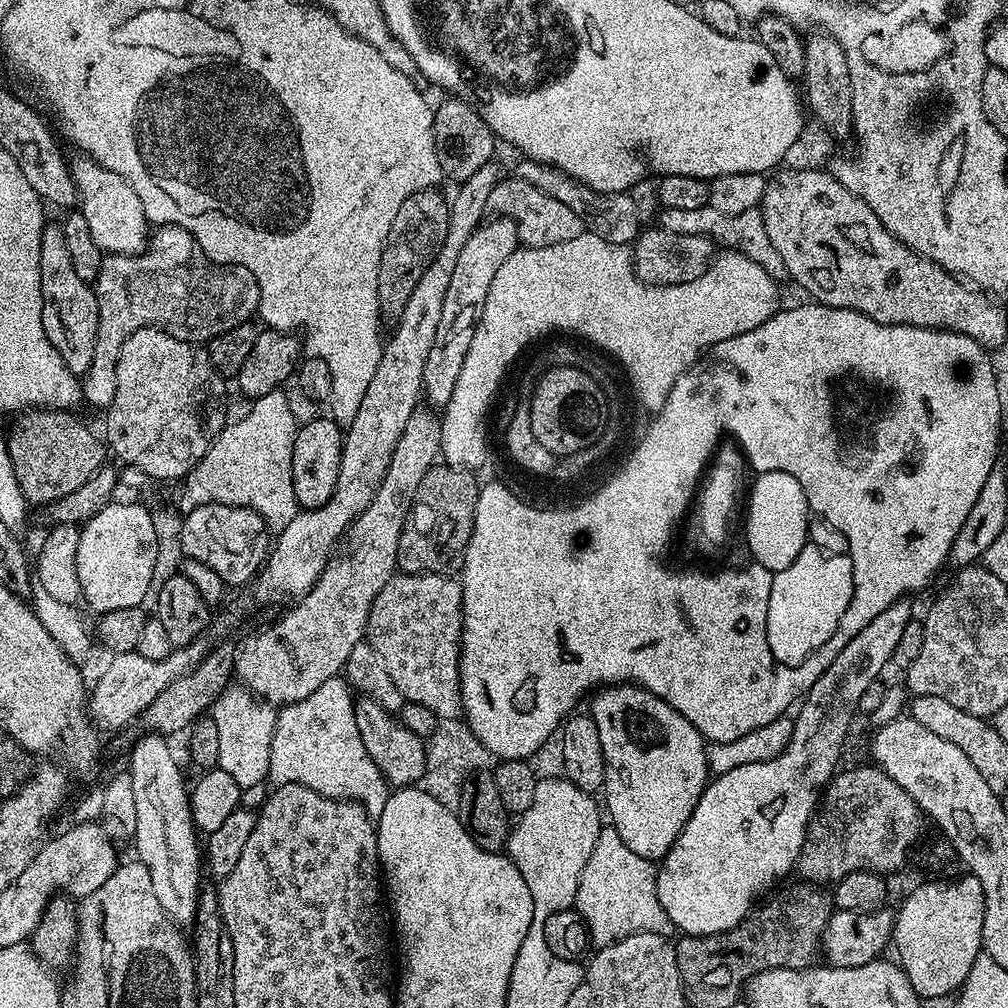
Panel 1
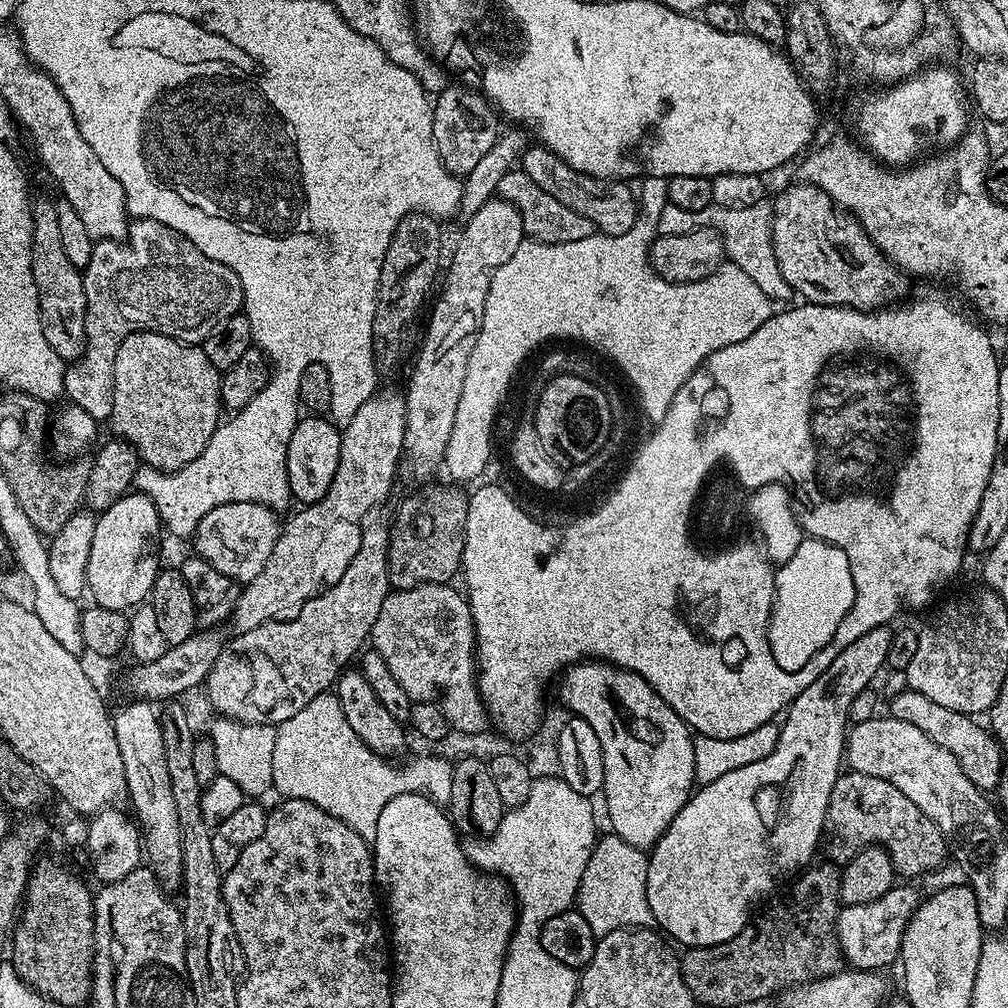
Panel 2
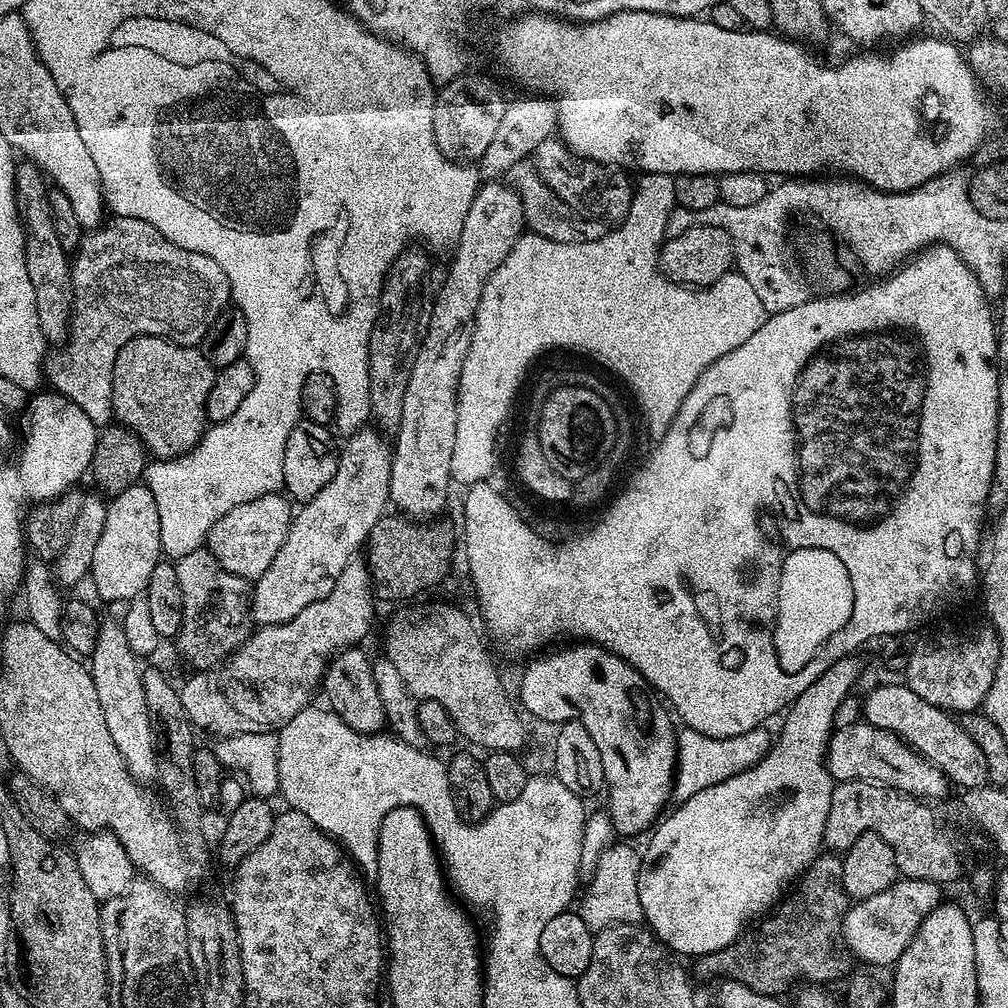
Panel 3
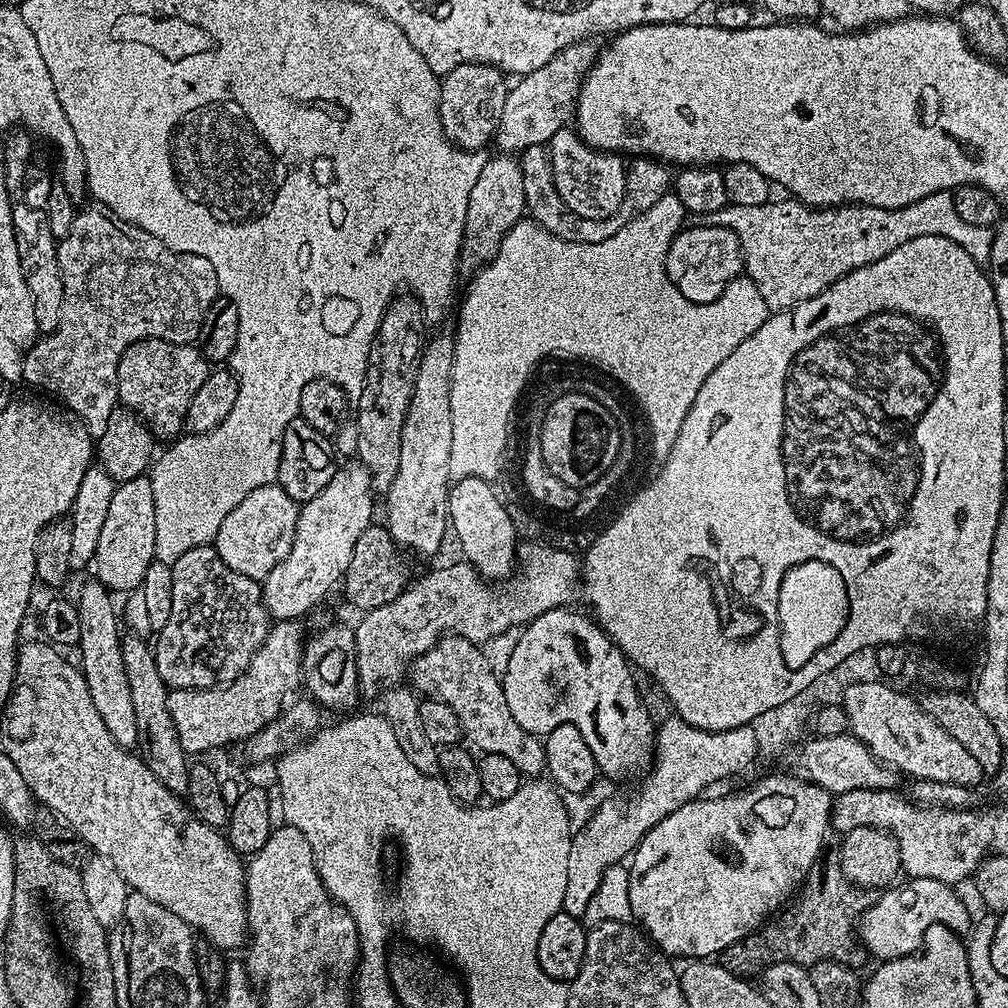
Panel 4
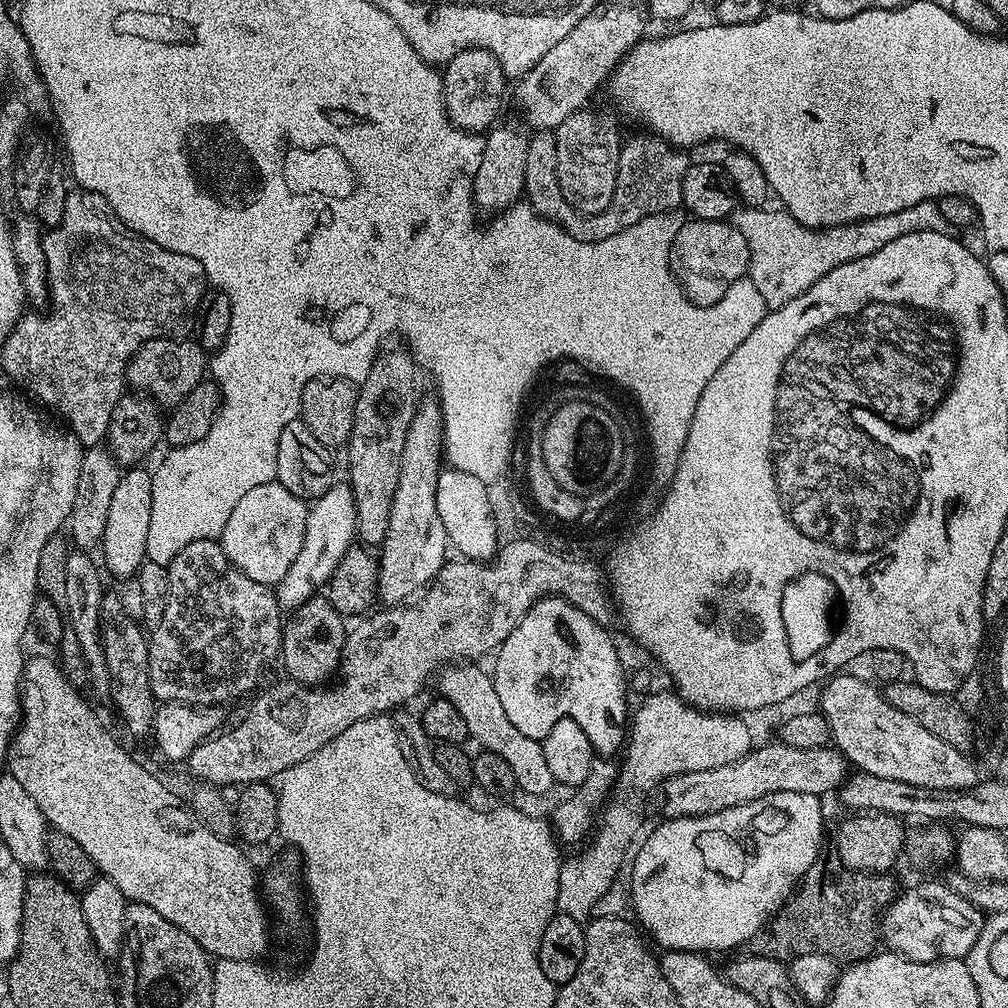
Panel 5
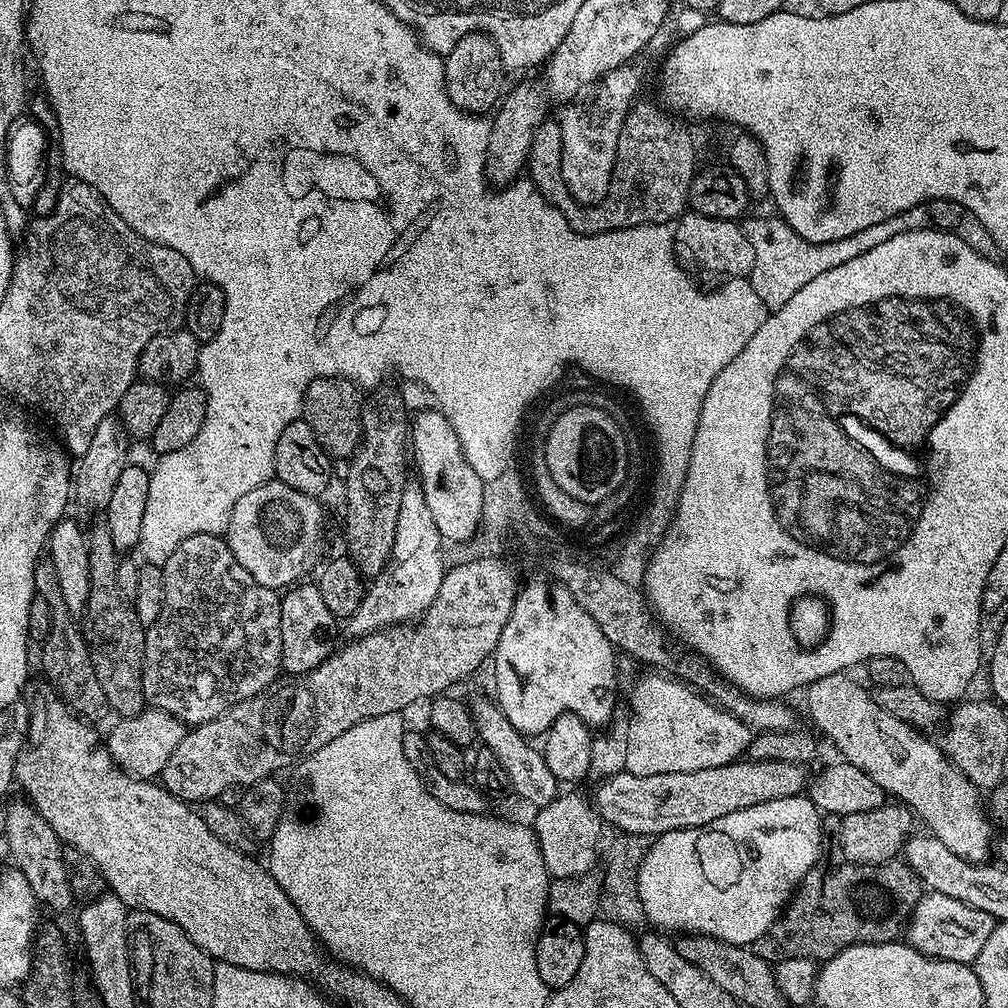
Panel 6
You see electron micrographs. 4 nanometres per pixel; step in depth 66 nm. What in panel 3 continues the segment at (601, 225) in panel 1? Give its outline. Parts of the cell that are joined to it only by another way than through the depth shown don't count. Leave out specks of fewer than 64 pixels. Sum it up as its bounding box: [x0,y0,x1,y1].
[530,135,633,222]

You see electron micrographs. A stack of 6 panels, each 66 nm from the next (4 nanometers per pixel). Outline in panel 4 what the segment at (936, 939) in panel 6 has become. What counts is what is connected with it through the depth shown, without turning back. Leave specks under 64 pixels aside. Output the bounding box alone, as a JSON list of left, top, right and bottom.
[858,878,974,962]

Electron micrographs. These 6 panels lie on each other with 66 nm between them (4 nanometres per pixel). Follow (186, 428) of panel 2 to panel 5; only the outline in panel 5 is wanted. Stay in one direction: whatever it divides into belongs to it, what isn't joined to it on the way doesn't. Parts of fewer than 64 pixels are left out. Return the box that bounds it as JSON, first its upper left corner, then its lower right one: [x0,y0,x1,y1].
[127,338,206,406]

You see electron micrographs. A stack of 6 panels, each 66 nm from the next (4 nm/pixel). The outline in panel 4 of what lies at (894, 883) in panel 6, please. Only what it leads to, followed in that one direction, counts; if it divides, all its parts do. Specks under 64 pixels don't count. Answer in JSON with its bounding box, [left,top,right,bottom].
[719,851,873,978]

